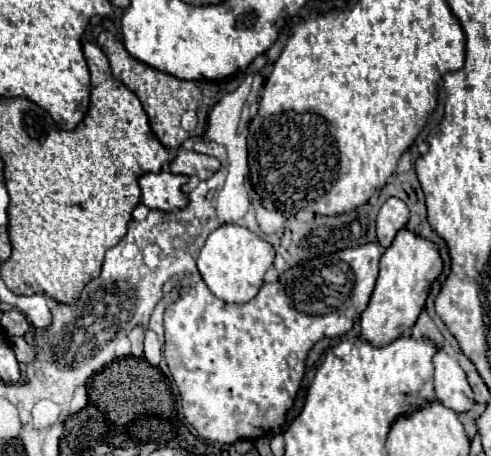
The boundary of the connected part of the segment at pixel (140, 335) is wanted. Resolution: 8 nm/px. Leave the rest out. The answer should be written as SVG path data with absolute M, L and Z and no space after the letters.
M138 326L134 328L130 334L128 334L128 340L132 344L132 356L138 356L142 358L144 356L144 350L142 350L142 342L144 342L144 330Z

